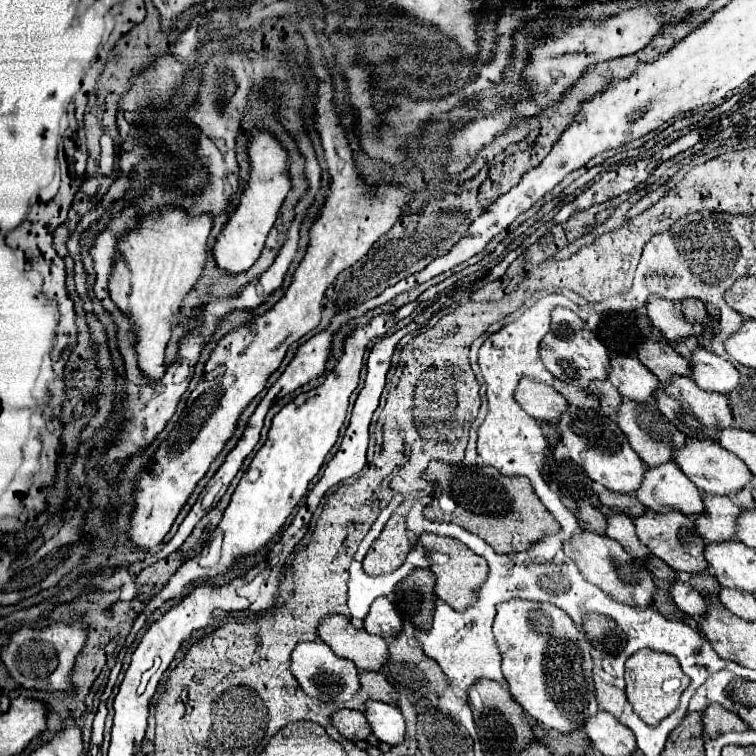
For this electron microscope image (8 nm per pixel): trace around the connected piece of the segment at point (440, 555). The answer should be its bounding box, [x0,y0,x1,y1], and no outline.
[419,535,489,611]

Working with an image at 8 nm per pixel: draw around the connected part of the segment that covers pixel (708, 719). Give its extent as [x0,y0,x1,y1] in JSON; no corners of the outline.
[703,705,749,739]

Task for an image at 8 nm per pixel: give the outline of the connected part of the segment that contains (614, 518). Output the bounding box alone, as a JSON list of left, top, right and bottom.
[607,513,643,557]

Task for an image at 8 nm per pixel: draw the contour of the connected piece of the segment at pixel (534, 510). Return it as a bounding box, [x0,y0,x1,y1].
[425,461,559,551]

